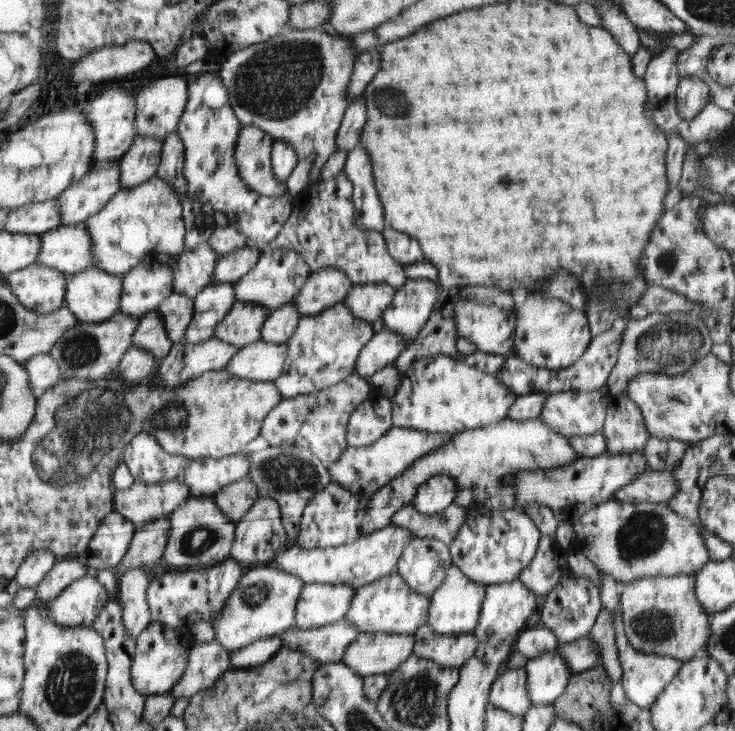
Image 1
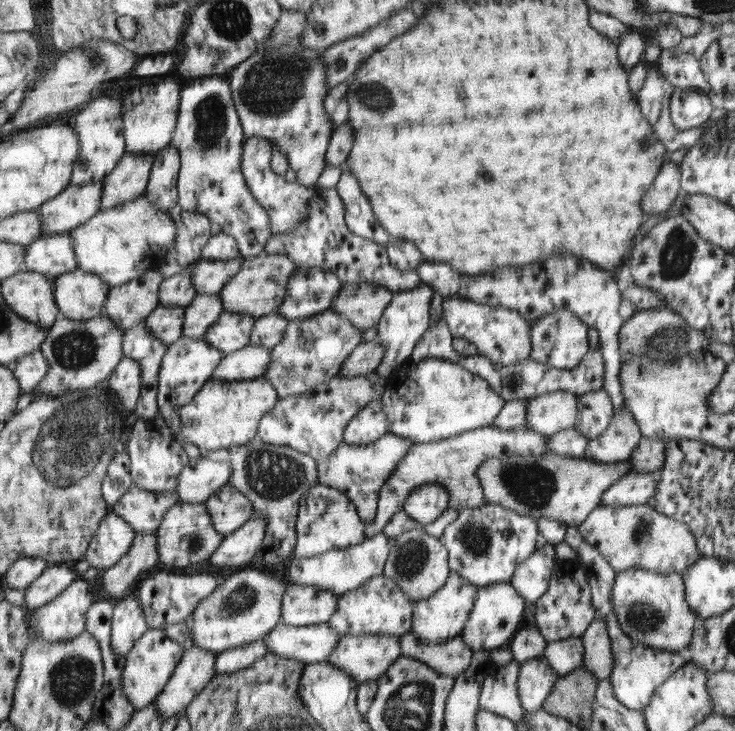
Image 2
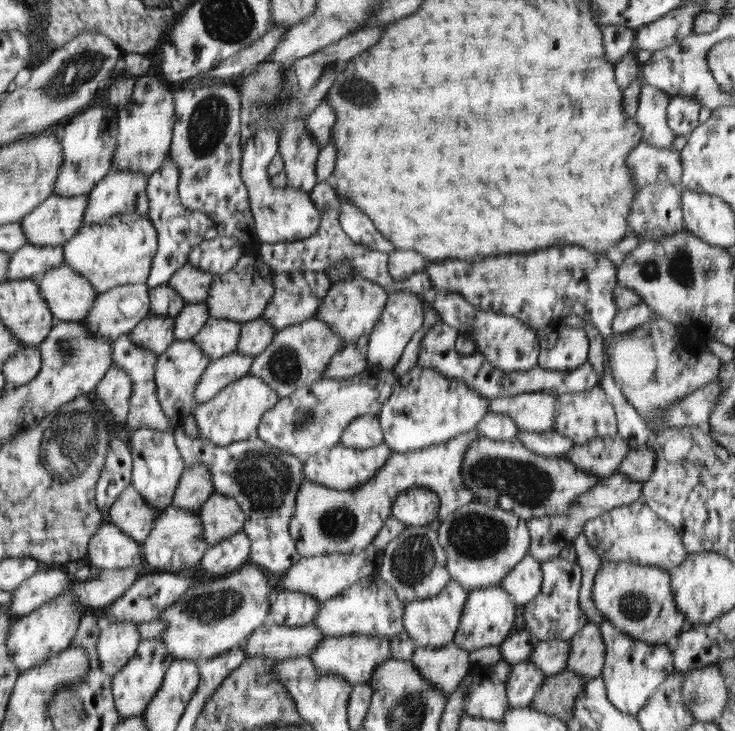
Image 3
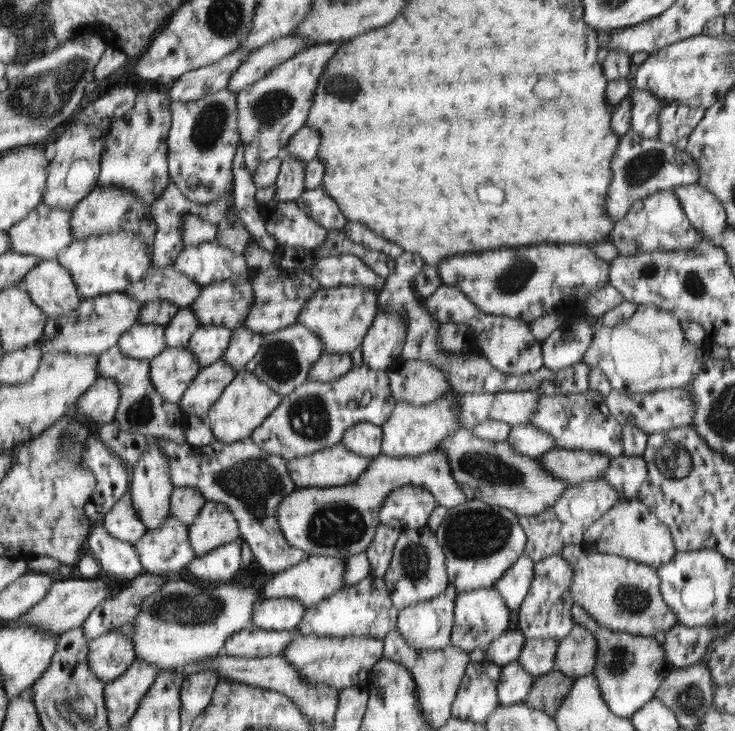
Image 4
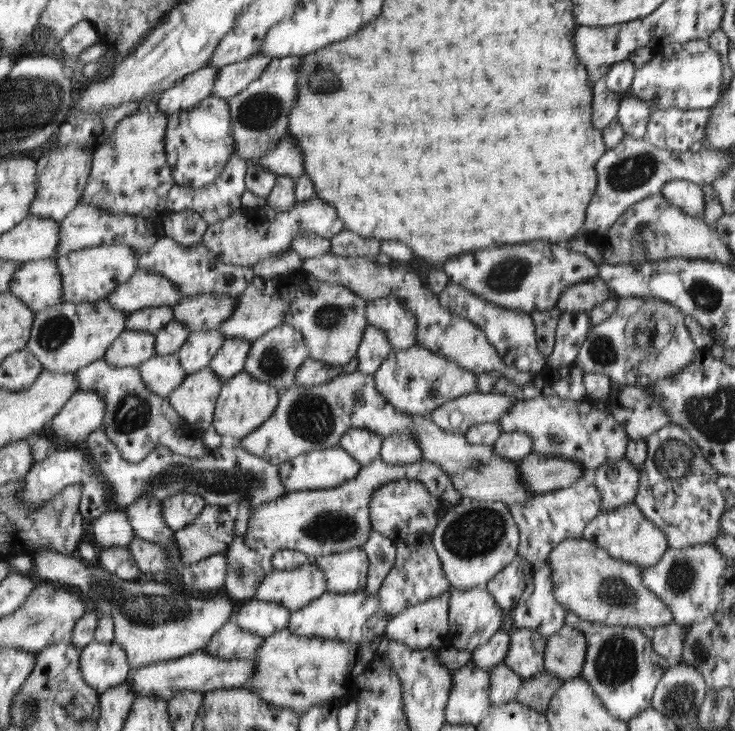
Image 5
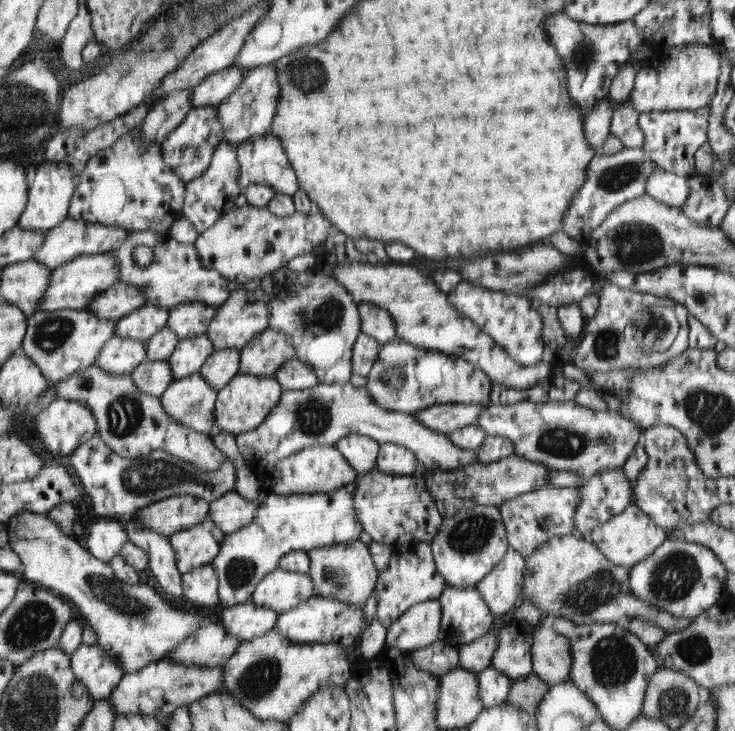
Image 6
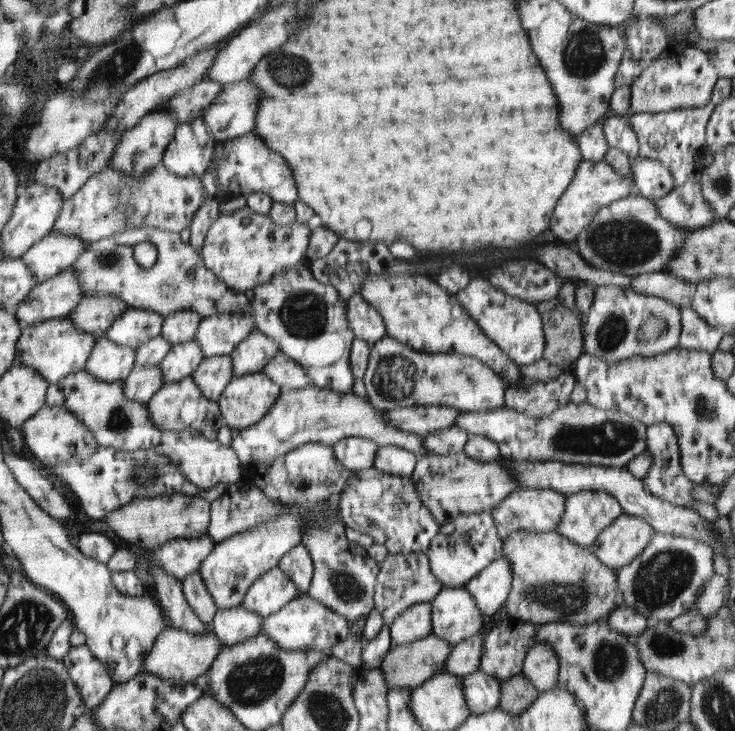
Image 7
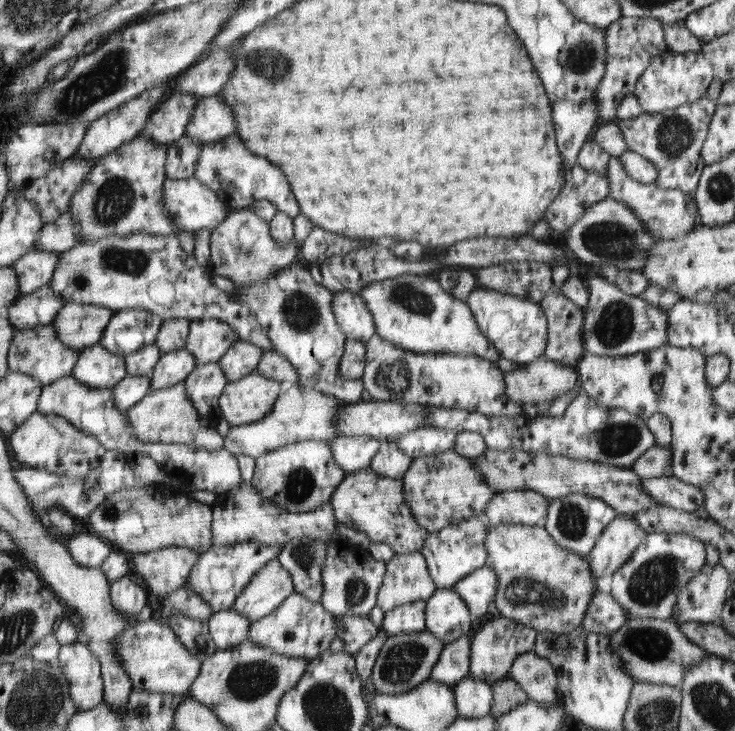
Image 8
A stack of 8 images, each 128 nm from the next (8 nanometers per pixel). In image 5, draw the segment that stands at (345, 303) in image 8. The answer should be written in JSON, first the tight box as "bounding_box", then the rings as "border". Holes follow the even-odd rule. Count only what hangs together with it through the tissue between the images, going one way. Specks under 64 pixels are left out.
{"bounding_box":[366,296,417,350],"border":[[[396,296],[369,301],[366,315],[368,325],[381,328],[394,347],[408,350],[409,346],[417,344],[417,318]]]}

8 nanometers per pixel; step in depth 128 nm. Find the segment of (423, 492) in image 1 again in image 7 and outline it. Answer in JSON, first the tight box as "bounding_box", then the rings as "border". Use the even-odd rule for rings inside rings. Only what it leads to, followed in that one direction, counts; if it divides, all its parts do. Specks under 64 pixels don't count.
{"bounding_box":[338,468,440,554],"border":[[[377,468],[353,471],[338,498],[343,524],[383,544],[390,554],[428,551],[440,531],[431,510],[425,507],[417,486],[410,477],[384,474]]]}

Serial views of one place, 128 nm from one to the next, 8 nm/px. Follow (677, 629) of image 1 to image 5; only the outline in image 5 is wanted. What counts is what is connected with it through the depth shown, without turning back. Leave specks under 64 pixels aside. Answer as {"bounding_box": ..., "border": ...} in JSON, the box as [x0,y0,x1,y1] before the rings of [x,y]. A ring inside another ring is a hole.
{"bounding_box":[547,538,674,631],"border":[[[568,538],[557,544],[547,561],[553,570],[553,593],[566,612],[575,612],[581,619],[606,626],[622,625],[650,631],[674,622],[672,611],[643,583],[643,567],[615,559],[603,548],[584,538]]]}

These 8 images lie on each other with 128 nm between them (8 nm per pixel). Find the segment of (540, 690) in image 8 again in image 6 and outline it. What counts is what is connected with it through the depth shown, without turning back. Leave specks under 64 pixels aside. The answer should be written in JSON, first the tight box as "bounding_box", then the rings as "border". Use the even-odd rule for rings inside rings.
{"bounding_box":[533,620,573,686],"border":[[[548,620],[544,626],[536,628],[533,642],[533,673],[550,686],[569,681],[573,654],[570,640],[558,634]]]}

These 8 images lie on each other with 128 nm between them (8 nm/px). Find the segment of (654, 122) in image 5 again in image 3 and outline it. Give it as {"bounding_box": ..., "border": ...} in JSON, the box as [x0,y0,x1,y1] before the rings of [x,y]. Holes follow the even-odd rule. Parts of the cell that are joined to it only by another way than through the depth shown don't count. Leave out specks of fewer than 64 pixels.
{"bounding_box":[667,96,711,137],"border":[[[673,96],[667,106],[667,123],[676,136],[687,137],[708,120],[711,111],[695,97]]]}

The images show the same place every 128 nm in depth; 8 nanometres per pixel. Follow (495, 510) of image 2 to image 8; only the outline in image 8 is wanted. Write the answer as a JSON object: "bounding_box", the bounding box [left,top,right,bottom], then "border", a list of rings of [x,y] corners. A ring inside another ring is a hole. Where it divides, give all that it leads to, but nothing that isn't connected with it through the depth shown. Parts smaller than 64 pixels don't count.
{"bounding_box":[420,516,489,589],"border":[[[482,516],[472,517],[448,525],[438,532],[430,533],[430,537],[427,538],[420,552],[425,555],[429,573],[438,588],[450,589],[462,578],[487,564],[487,558],[489,558],[489,550],[485,542],[487,532],[489,532],[489,524]]]}

